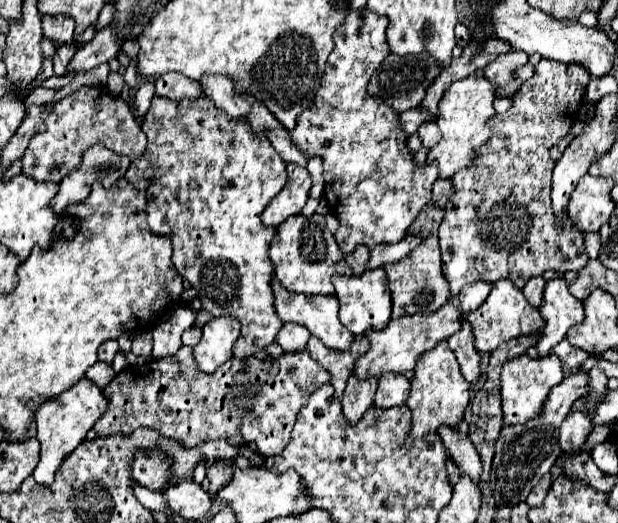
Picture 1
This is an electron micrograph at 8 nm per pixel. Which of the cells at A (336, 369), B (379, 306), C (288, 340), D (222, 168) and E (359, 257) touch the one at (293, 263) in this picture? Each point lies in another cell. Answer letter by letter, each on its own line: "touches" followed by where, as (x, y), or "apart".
A: apart
B: touches (331, 281)
C: apart
D: touches (268, 252)
E: touches (348, 264)

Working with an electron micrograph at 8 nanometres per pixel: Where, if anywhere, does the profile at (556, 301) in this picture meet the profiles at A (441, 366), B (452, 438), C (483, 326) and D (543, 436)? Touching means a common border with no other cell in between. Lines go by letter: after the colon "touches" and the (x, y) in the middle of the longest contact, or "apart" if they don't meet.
A: apart
B: apart
C: touches (543, 318)
D: apart

